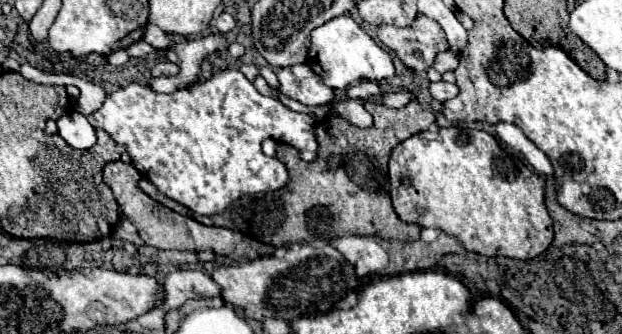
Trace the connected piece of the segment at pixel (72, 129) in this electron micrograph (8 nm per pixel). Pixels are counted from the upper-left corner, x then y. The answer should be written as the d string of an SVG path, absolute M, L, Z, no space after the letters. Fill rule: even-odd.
M75 111L65 113L57 121L57 129L59 129L57 133L75 149L91 149L95 145L95 141L97 141L95 129L91 127L91 123L83 115L79 115Z

